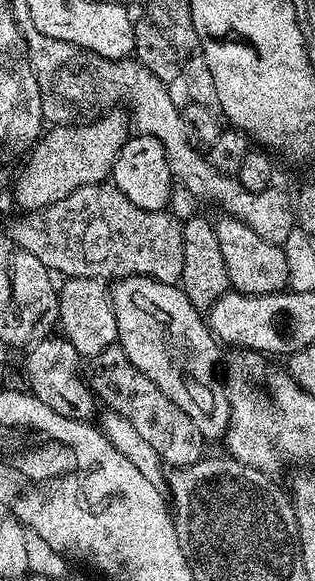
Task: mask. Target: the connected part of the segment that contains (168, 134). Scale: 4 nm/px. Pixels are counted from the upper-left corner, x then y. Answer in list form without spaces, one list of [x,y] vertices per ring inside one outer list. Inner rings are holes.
[[[34,29],[26,35],[26,39],[33,76],[37,76],[37,88],[41,90],[43,116],[48,123],[56,126],[89,123],[92,119],[99,118],[104,112],[121,107],[119,105],[131,106],[129,118],[134,129],[138,133],[148,134],[157,140],[161,140],[161,144],[165,148],[165,158],[169,160],[169,172],[172,179],[176,183],[184,185],[185,188],[189,188],[200,203],[212,202],[213,205],[220,206],[223,209],[220,211],[226,217],[236,218],[245,224],[249,224],[249,228],[253,228],[253,232],[257,232],[257,236],[261,236],[278,246],[282,246],[289,236],[289,232],[297,229],[295,208],[292,199],[289,194],[287,198],[285,191],[272,188],[265,192],[249,192],[249,188],[245,188],[239,183],[236,175],[221,172],[217,168],[213,168],[213,164],[209,164],[209,160],[193,145],[189,136],[185,136],[183,115],[180,107],[178,105],[175,107],[175,102],[171,99],[170,92],[167,91],[170,89],[164,82],[157,80],[157,76],[153,76],[153,72],[149,72],[149,68],[145,68],[141,63],[136,62],[134,57],[109,60],[105,56],[97,56],[97,52],[89,52],[72,42],[53,40]]]

